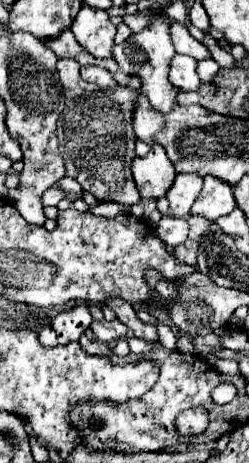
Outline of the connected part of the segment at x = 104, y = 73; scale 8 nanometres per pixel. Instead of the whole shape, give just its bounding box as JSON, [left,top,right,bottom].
[80,66,116,88]

